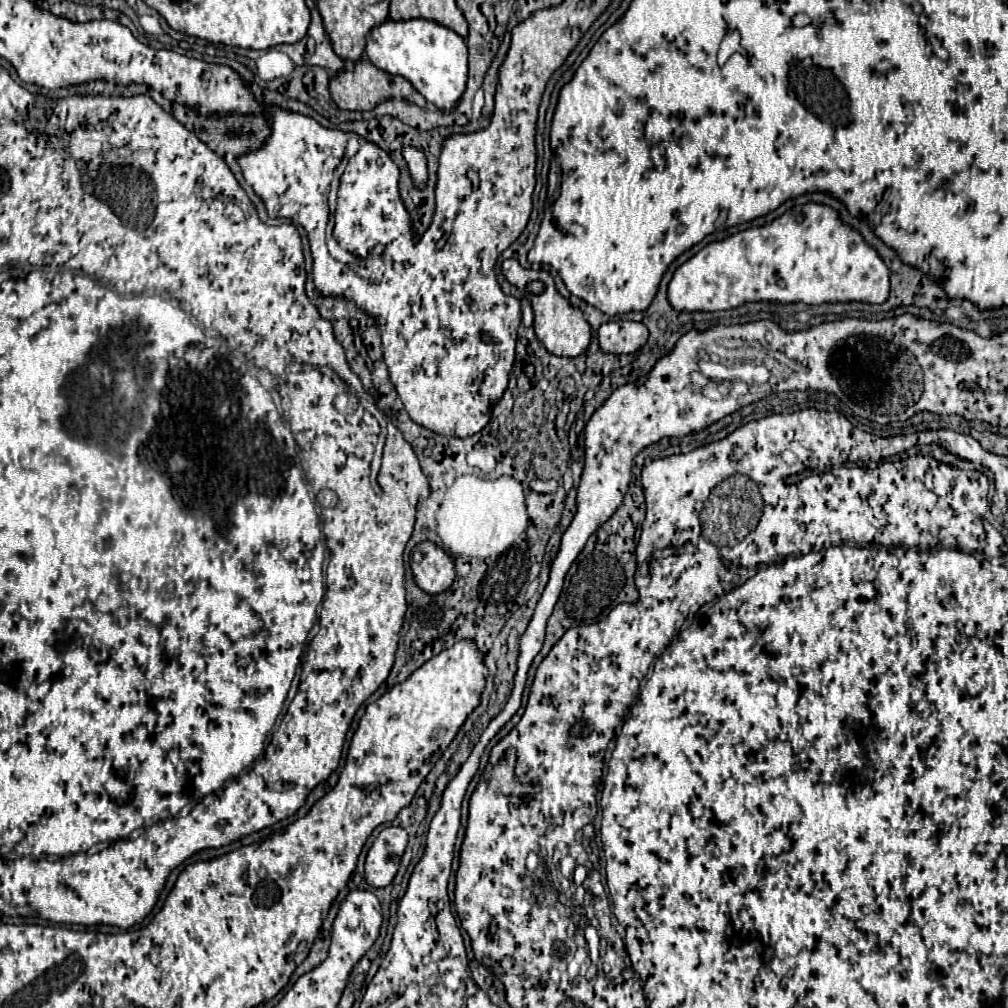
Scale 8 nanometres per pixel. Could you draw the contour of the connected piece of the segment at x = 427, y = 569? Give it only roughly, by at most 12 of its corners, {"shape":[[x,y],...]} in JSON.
{"shape":[[431,541],[411,561],[417,587],[429,595],[447,591],[455,579],[453,559]]}

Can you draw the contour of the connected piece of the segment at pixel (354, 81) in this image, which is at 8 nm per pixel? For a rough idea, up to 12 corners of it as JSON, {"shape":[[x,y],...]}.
{"shape":[[367,57],[337,73],[331,97],[339,109],[369,111],[399,97],[425,107],[425,97],[401,75]]}

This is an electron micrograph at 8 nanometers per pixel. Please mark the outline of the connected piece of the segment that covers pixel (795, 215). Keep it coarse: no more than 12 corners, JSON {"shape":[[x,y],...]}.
{"shape":[[805,203],[677,267],[677,311],[883,303],[889,269]]}

